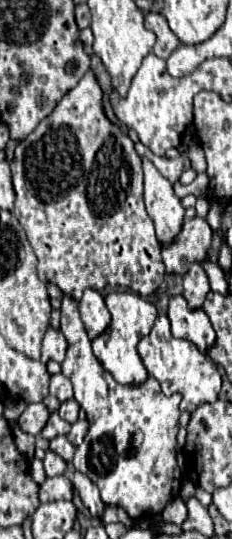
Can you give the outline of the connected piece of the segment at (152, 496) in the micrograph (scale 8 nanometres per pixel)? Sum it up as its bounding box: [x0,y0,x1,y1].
[60,295,182,519]

